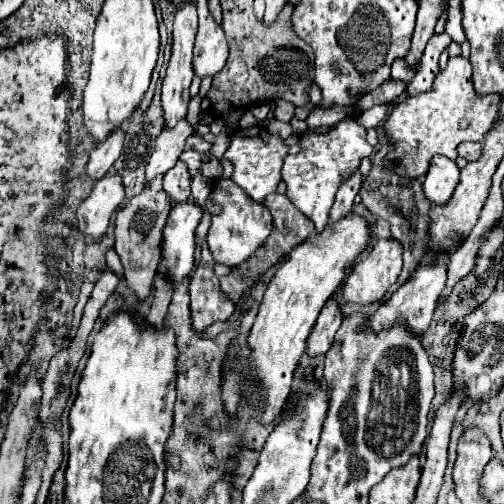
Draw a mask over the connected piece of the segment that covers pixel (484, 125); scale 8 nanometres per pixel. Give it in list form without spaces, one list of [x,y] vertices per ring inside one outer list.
[[[462,56],[448,58],[446,68],[434,78],[430,92],[402,98],[386,118],[382,134],[388,138],[392,150],[384,160],[384,168],[404,178],[422,178],[432,156],[442,154],[450,160],[456,160],[456,146],[460,142],[482,142],[484,134],[492,128],[498,116],[498,102],[498,94],[478,96],[474,92],[470,60]]]

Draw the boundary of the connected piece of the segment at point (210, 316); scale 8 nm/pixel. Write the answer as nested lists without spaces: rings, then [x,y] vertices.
[[[202,246],[202,258],[196,270],[190,276],[190,310],[192,310],[192,328],[202,332],[214,322],[226,322],[236,306],[220,290],[218,278],[214,274],[214,258],[206,246]]]

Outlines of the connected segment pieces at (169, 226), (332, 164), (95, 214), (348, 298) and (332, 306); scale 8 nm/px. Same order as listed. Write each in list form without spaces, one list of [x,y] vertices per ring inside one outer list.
[[[190,200],[186,204],[176,204],[168,216],[168,222],[164,228],[164,244],[162,244],[162,266],[166,268],[166,278],[170,278],[172,282],[178,282],[192,272],[194,248],[196,248],[194,232],[196,232],[196,226],[200,224],[200,218],[202,218],[202,208]]]
[[[354,118],[342,120],[328,134],[302,136],[300,146],[302,146],[302,152],[298,152],[294,156],[290,154],[284,160],[282,178],[288,186],[286,196],[306,218],[310,218],[314,222],[316,232],[322,232],[324,226],[328,224],[330,206],[334,202],[340,182],[344,178],[348,178],[354,170],[358,170],[360,158],[370,156],[374,152],[374,148],[366,142],[366,128],[356,124]]]
[[[108,174],[98,180],[90,192],[90,196],[78,206],[78,230],[84,234],[86,244],[98,242],[108,228],[112,212],[124,200],[124,186],[118,174]]]
[[[378,240],[366,260],[360,260],[346,276],[340,296],[344,304],[378,302],[396,282],[402,270],[402,246],[396,240]]]
[[[328,300],[318,316],[318,322],[316,322],[312,334],[308,336],[308,350],[306,350],[308,356],[312,356],[312,358],[324,356],[330,350],[334,334],[340,328],[340,324],[342,324],[342,316],[340,316],[338,304],[334,300]]]

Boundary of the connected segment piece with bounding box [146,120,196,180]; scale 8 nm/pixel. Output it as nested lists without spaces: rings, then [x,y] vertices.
[[[180,120],[174,128],[168,128],[164,124],[164,130],[158,136],[156,146],[152,150],[152,156],[150,156],[150,162],[146,166],[146,180],[152,180],[154,176],[168,172],[176,164],[178,156],[182,154],[186,138],[194,130],[196,130],[196,126],[188,124],[188,120]]]

